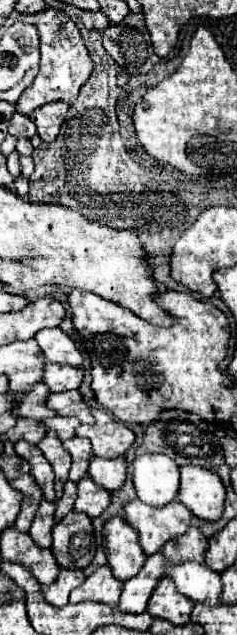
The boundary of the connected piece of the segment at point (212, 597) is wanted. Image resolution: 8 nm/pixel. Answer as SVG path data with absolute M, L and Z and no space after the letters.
M164 561L164 573L176 583L178 591L192 601L202 601L206 605L220 603L220 573L212 571L206 563L196 561L180 561L168 563Z

